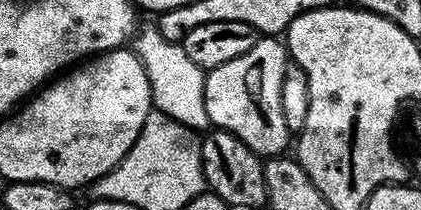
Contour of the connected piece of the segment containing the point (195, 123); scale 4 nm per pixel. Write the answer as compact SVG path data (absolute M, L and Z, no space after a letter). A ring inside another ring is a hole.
M152 24L152 26L141 25L137 29L131 39L130 48L138 56L138 60L142 60L142 68L146 68L153 107L166 112L166 116L178 120L178 124L186 124L186 128L197 132L207 131L210 123L204 99L206 72L198 64L194 64L190 56L186 56L184 45L166 40L159 25Z

